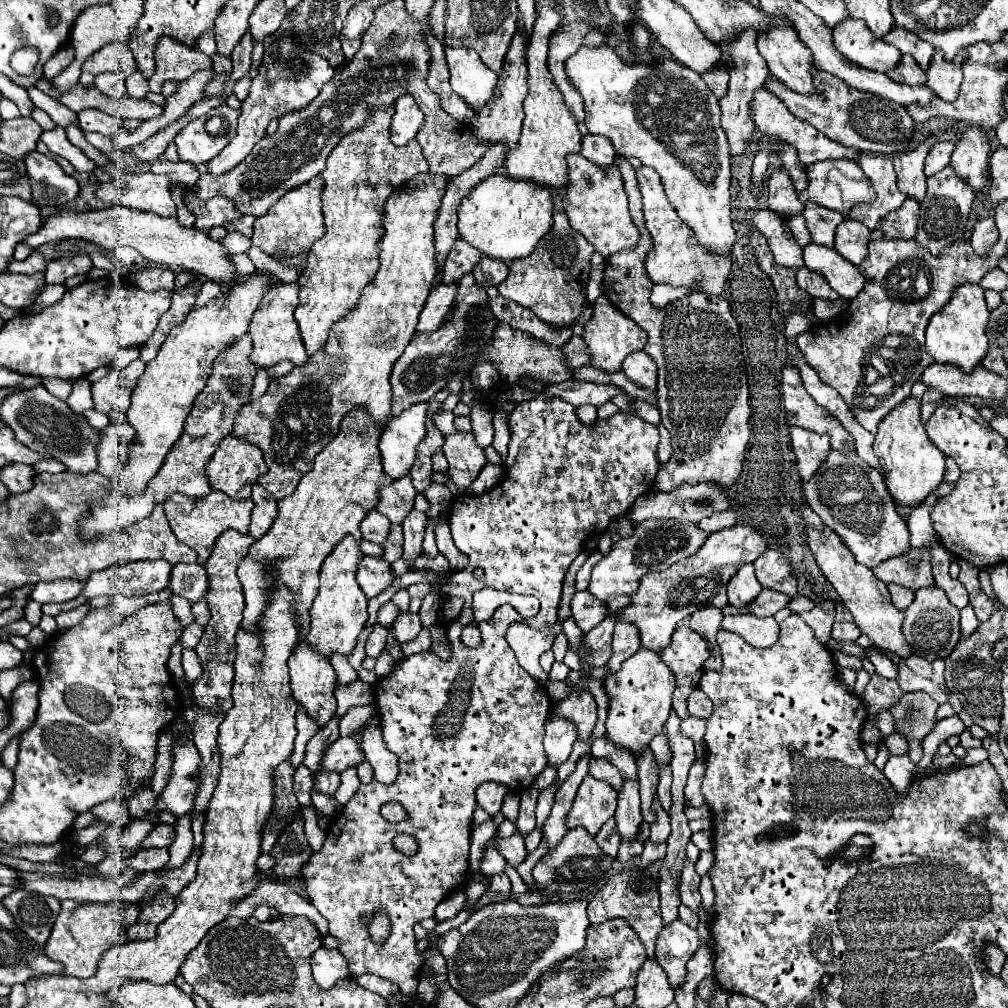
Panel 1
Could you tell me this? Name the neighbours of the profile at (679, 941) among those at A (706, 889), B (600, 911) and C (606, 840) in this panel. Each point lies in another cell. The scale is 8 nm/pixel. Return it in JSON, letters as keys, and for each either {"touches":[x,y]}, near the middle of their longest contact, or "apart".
{"A":"apart","B":{"touches":[655,944]},"C":"apart"}

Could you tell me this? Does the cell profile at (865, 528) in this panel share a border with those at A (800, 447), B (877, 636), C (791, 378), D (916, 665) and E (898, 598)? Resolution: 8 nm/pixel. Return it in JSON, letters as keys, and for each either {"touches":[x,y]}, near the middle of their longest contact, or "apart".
{"A":{"touches":[818,468]},"B":{"touches":[838,535]},"C":{"touches":[842,453]},"D":"apart","E":"apart"}

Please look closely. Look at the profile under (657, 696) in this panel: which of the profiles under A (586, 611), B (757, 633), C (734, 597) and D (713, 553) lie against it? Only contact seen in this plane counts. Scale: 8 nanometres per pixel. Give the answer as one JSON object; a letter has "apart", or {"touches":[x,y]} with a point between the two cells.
{"A":"apart","B":"apart","C":"apart","D":{"touches":[650,649]}}

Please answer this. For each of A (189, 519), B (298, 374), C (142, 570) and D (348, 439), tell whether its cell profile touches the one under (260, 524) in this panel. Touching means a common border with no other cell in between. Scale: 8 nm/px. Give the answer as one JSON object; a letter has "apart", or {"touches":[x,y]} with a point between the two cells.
{"A":{"touches":[251,513]},"B":{"touches":[267,491]},"C":"apart","D":{"touches":[272,522]}}

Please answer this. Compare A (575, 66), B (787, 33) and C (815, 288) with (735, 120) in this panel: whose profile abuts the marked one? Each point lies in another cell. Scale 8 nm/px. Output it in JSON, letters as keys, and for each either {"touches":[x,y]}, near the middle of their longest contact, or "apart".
{"A":{"touches":[723,130]},"B":{"touches":[762,56]},"C":"apart"}

